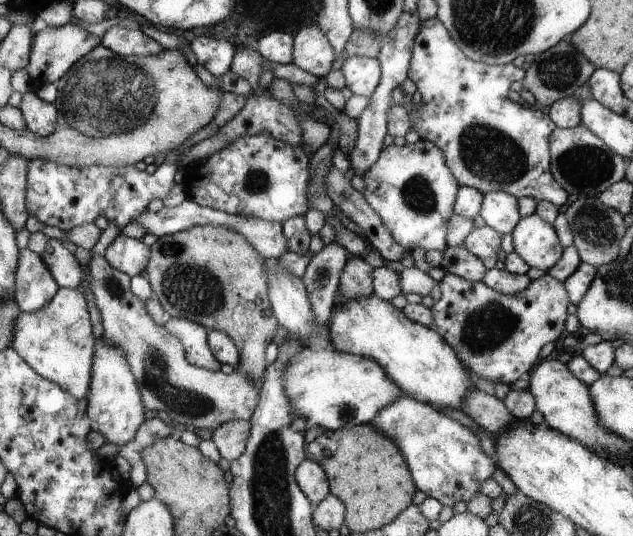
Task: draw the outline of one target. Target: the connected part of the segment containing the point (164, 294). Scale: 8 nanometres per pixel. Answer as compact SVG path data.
M194 226L174 234L161 236L151 245L151 260L147 264L146 278L165 310L165 316L184 318L204 325L209 331L222 331L235 341L241 353L238 372L248 372L252 380L262 383L266 374L266 346L272 342L274 330L279 321L271 307L270 281L267 275L266 259L248 241L243 233L224 226Z

